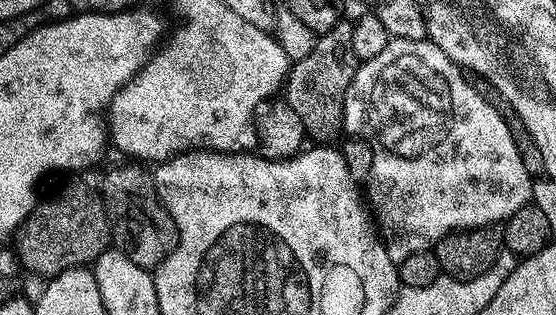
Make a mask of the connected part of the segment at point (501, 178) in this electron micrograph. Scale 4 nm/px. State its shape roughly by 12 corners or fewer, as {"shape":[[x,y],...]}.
{"shape":[[432,40],[364,62],[409,180],[375,212],[394,264],[532,201],[507,122]]}

